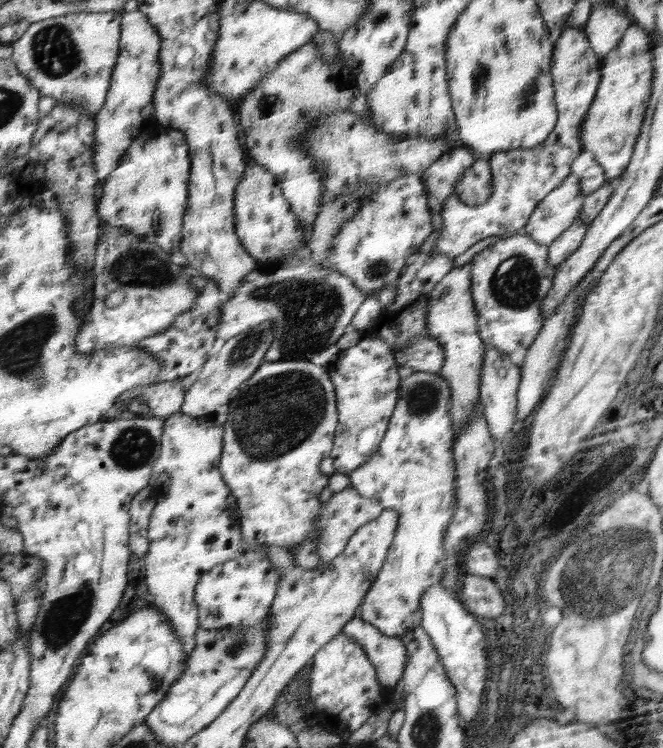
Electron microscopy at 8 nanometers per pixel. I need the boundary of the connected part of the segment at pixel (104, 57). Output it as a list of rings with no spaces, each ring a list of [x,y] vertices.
[[[103,11],[63,15],[32,23],[26,34],[13,44],[15,53],[12,59],[20,72],[32,80],[40,94],[78,108],[84,107],[94,117],[103,108],[114,78],[115,66],[121,52],[119,42],[122,38],[122,19],[120,13]]]

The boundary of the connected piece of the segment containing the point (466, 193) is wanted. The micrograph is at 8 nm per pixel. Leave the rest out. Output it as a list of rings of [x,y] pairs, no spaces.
[[[477,156],[470,169],[456,181],[455,194],[468,206],[480,206],[494,194],[494,174],[491,163]]]

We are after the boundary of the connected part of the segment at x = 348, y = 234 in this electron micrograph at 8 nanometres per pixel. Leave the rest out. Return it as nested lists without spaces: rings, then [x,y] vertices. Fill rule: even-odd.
[[[420,174],[404,175],[378,186],[371,198],[356,212],[338,237],[330,261],[340,274],[354,279],[356,286],[368,294],[395,287],[411,258],[419,252],[432,233],[432,215]]]

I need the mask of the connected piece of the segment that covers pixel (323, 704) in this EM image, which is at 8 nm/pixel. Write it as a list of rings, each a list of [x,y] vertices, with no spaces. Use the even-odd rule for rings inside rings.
[[[346,633],[328,641],[312,658],[309,698],[315,703],[316,711],[334,716],[334,726],[340,732],[358,730],[372,714],[384,706],[386,694],[379,685],[377,670],[363,646]]]

